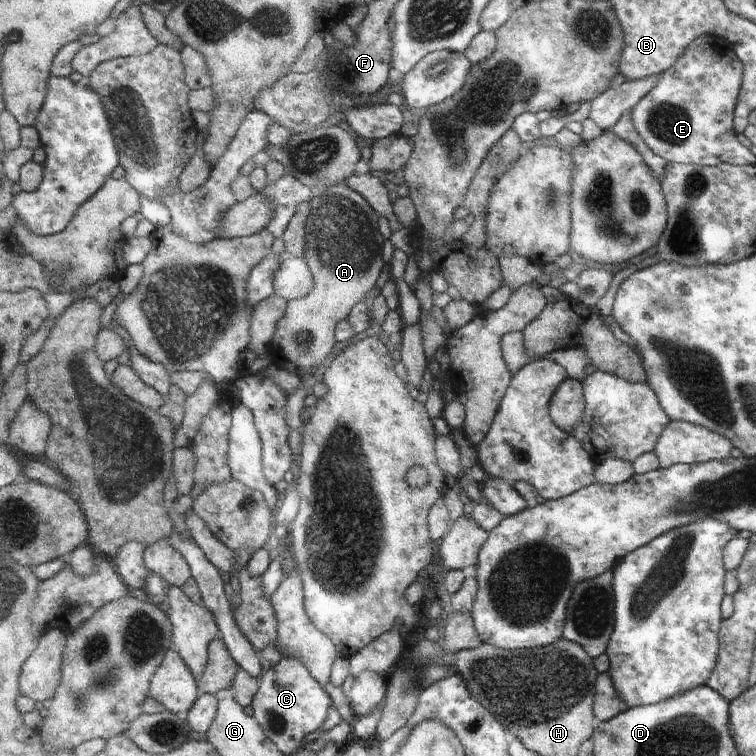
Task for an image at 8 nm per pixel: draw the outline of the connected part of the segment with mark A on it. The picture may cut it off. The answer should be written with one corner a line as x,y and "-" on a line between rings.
344,181
338,182
335,186
326,188
322,196
312,196
308,202
309,212
304,226
302,259
310,266
313,290
303,298
287,302
284,317
277,323
274,337
267,349
273,365
298,374
300,378
311,375
316,366
322,365
322,360
330,354
334,346
334,326
347,319
352,306
376,287
378,276
385,264
382,262
382,236
376,224
378,216
358,192
346,188
344,184

